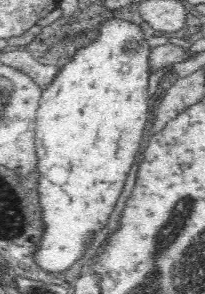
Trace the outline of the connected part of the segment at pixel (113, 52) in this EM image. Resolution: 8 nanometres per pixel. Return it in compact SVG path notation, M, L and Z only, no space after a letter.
M122 17L103 19L93 43L77 49L51 85L42 89L36 111L35 143L39 155L39 195L47 229L36 261L46 270L63 271L79 259L83 243L93 231L106 225L113 213L115 199L123 191L125 173L129 173L135 163L150 111L148 80L152 69L149 63L152 47L147 43L148 39L133 21L125 21Z

